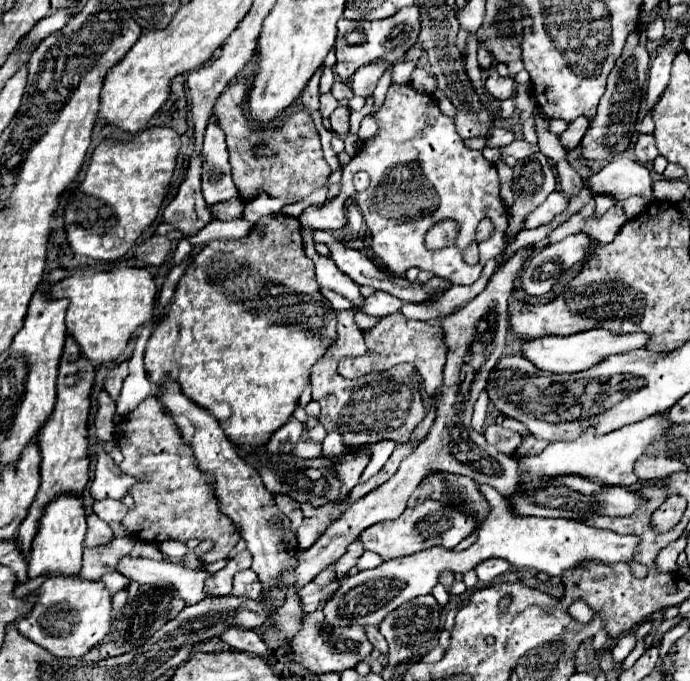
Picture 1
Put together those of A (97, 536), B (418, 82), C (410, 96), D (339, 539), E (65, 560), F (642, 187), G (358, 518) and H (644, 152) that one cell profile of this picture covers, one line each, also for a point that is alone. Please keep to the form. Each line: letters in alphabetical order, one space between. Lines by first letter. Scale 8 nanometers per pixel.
A
B
C
D G
E
F
H

